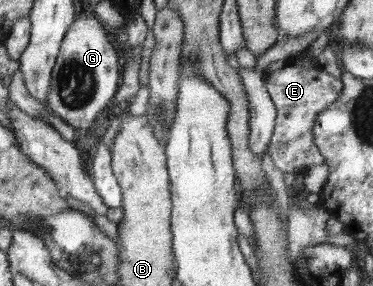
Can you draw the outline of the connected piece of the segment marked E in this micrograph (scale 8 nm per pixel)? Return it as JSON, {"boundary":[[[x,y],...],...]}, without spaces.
{"boundary":[[[295,59],[285,60],[282,68],[278,66],[277,61],[274,64],[278,70],[270,70],[268,66],[263,73],[266,91],[270,93],[277,110],[274,132],[267,148],[268,154],[276,167],[285,173],[295,172],[300,166],[308,169],[312,165],[324,163],[319,148],[314,144],[312,128],[316,114],[334,100],[338,100],[343,89],[343,80],[324,72],[319,66],[311,68],[300,66]]]}

